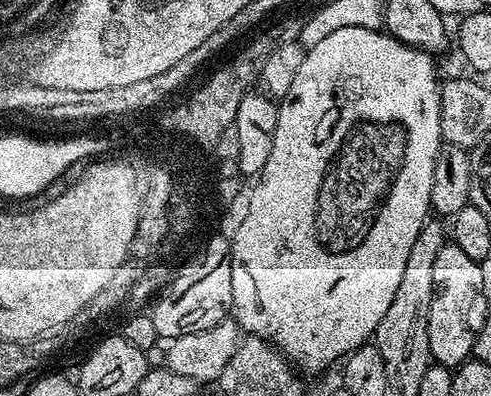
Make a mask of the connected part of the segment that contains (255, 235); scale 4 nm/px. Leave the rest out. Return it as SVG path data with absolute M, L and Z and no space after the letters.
M342 27L326 35L322 43L314 43L304 54L302 67L290 83L290 91L282 98L276 115L274 147L270 159L255 178L256 186L249 192L250 211L232 237L232 309L240 312L241 330L254 331L255 336L275 345L289 362L300 369L324 369L328 361L339 362L354 347L369 344L374 338L376 322L389 310L392 296L397 294L400 273L406 268L408 249L414 246L417 233L422 231L428 210L431 210L430 183L432 163L438 159L442 144L440 135L441 78L432 74L431 56L395 40L386 31L366 27Z

